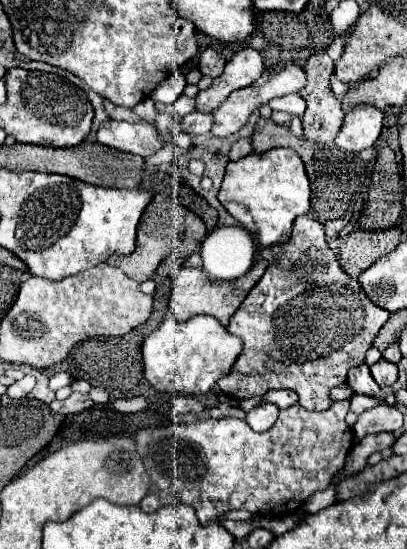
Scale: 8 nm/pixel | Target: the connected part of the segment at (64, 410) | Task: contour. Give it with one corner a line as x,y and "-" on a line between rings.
78,392
70,394
66,400
50,402
50,408
58,414
64,414
64,416
66,414
78,414
78,412
90,408
90,406
92,406
92,400
88,398
88,394
78,394

